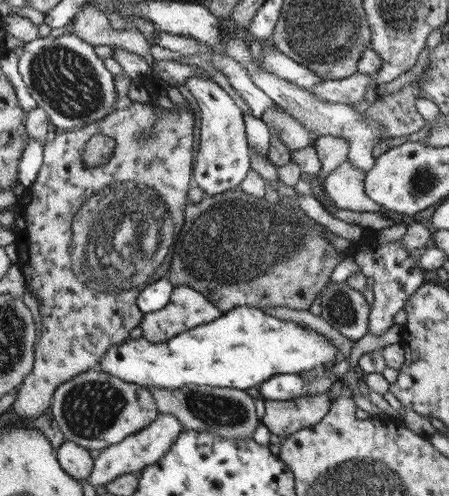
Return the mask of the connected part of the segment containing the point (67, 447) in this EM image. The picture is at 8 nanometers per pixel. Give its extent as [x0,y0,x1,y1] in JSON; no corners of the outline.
[57,441,94,480]

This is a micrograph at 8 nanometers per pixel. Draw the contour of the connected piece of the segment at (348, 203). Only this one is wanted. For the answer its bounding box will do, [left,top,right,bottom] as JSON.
[323,160,389,215]

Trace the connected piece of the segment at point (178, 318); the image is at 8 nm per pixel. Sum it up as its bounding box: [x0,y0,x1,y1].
[141,285,223,344]

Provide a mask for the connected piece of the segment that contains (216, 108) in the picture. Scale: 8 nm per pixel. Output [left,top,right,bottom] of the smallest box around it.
[183,76,250,196]

